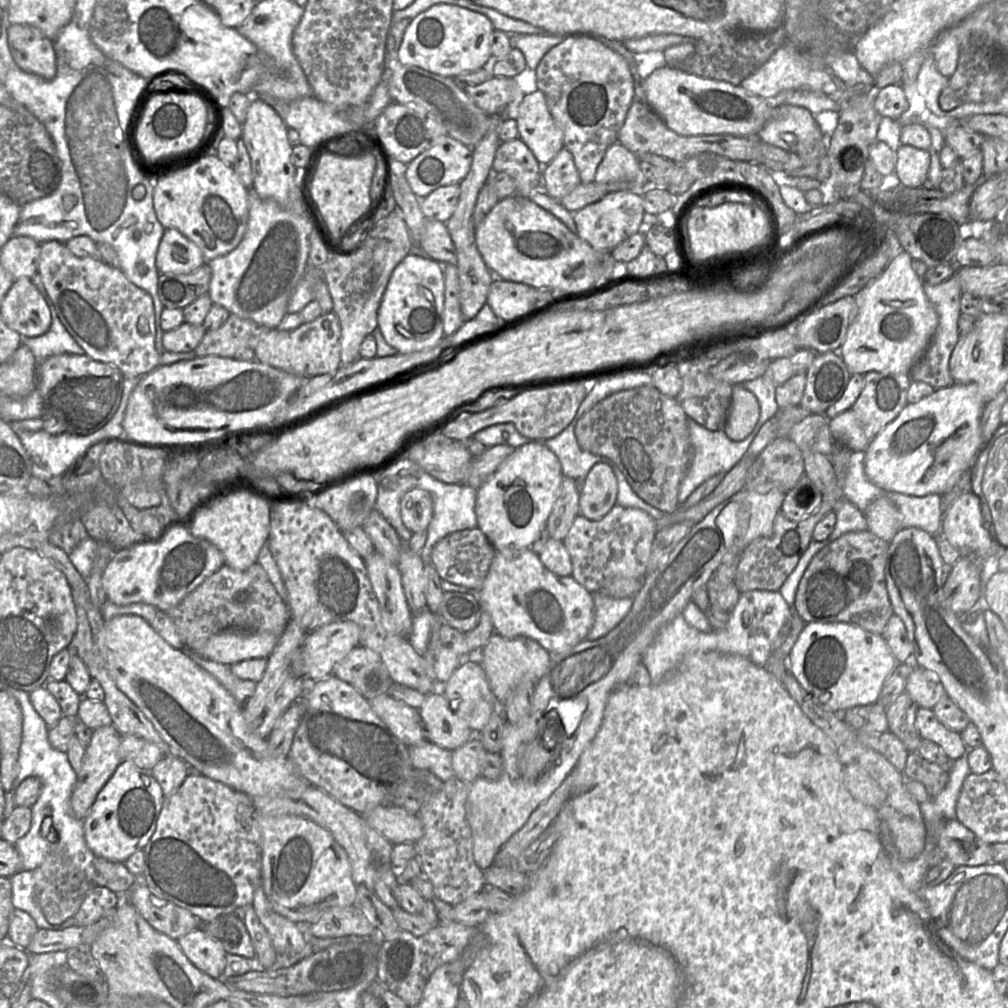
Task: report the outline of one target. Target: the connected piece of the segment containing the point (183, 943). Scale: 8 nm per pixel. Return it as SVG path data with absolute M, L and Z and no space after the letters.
M201 928L177 939L182 952L190 962L213 979L222 979L227 953L223 946Z

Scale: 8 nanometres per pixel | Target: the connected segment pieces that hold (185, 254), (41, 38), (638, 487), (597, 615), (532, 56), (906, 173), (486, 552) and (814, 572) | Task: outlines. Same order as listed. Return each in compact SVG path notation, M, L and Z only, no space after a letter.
M165 229L156 255L160 274L189 274L205 264L201 250L176 229Z
M10 24L8 44L16 65L23 71L52 80L56 76L53 42L28 24Z
M643 386L597 403L579 419L575 436L584 450L612 460L644 502L672 513L679 507L679 486L692 462L687 418L675 398L663 395L654 386Z
M593 592L594 620L585 640L597 640L610 632L629 612L633 597L613 598Z
M514 34L512 47L518 48L523 53L527 66L536 70L545 54L565 37L551 34Z
M901 145L897 151L894 172L900 180L900 187L922 187L927 180L930 165L931 156L928 150Z
M478 528L465 529L448 534L440 539L432 549L430 563L441 579L470 589L480 590L489 571L496 550L488 538Z
M868 530L848 532L819 551L806 568L792 611L807 623L846 623L882 635L894 614L885 580L889 543Z

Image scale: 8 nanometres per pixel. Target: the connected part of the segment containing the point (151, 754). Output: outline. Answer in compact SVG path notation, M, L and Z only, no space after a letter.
M122 735L120 751L123 760L130 760L145 770L152 770L165 756L158 746L134 735Z

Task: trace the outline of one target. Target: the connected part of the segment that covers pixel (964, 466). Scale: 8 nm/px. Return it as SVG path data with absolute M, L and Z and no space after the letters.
M955 383L936 389L930 396L914 404L907 404L865 450L865 474L879 488L905 495L923 497L950 492L967 471L976 463L983 449L980 419L985 404L977 384Z

